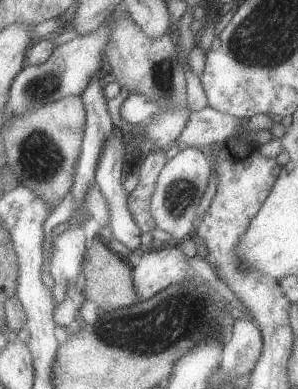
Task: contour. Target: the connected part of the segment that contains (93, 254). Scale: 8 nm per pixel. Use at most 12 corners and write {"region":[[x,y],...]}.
{"region":[[99,234],[82,267],[101,311],[140,303],[133,268]]}

